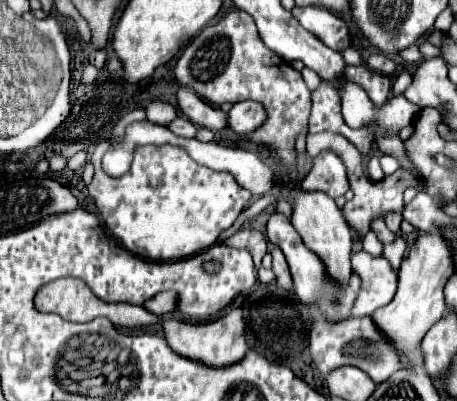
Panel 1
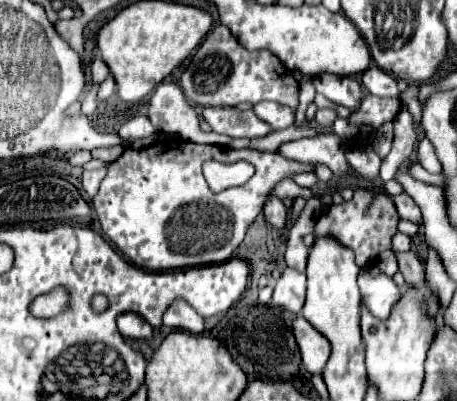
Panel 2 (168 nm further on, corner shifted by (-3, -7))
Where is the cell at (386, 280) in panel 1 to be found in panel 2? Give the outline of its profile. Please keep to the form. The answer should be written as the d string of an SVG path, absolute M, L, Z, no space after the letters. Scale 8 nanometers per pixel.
M366 266L358 274L358 288L362 296L362 306L368 308L370 314L388 318L392 304L400 298L400 290L394 280L382 274L376 266Z

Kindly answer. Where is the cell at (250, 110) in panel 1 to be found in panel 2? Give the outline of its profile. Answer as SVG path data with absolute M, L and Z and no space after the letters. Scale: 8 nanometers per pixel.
M260 102L256 106L252 106L252 112L266 124L270 124L272 130L282 130L292 126L294 116L290 108L284 108L282 104L276 102Z

